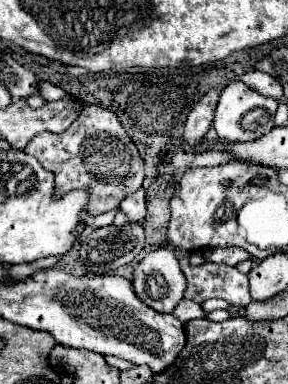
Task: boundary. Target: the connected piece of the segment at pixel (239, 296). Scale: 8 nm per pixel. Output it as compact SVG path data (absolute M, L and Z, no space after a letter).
M180 257L180 267L188 279L184 299L204 303L206 299L226 299L236 307L246 307L252 297L248 291L248 277L236 267L222 263L190 265L188 257Z

